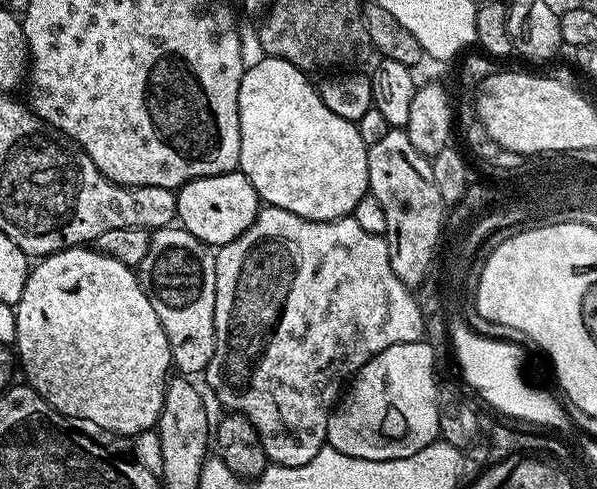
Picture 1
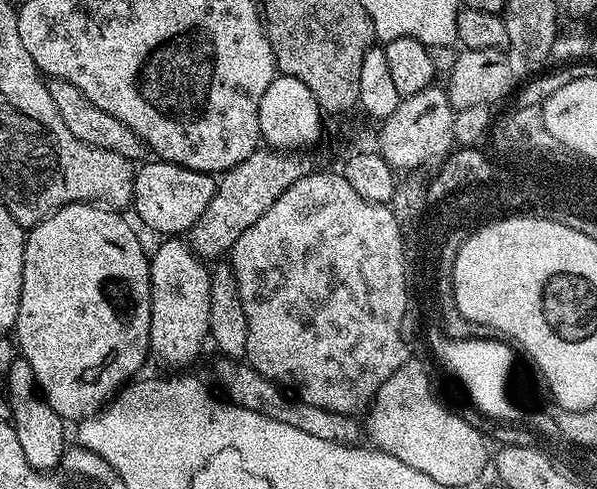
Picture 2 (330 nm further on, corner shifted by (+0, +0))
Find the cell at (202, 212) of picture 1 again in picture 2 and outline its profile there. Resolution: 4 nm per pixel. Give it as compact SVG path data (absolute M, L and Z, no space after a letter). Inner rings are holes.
M153 159L151 163L145 163L143 165L145 168L141 167L136 173L134 194L130 205L131 211L136 211L137 218L150 231L161 232L161 237L179 237L181 234L187 233L188 229L194 226L194 222L198 222L198 218L202 218L202 210L206 210L206 206L210 206L210 198L214 198L214 190L218 183L217 177L207 172L183 168L177 164L167 164L165 160Z

